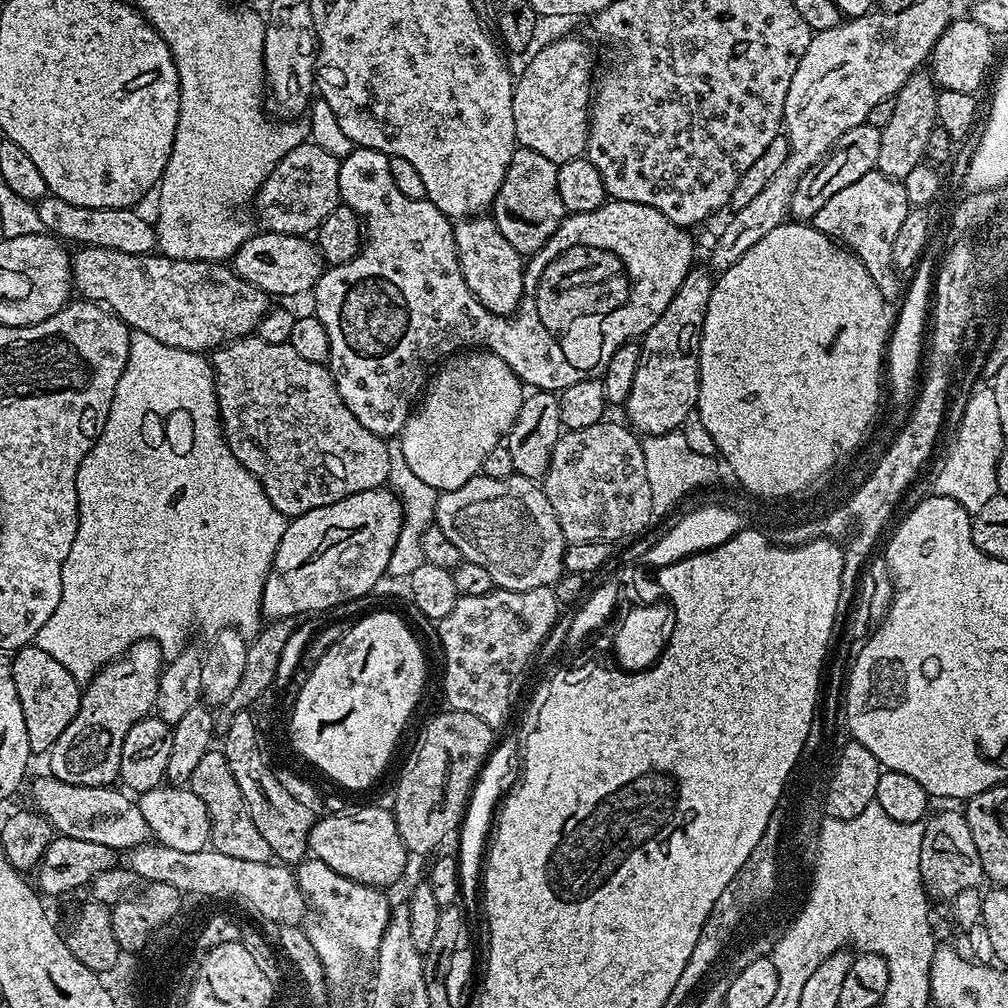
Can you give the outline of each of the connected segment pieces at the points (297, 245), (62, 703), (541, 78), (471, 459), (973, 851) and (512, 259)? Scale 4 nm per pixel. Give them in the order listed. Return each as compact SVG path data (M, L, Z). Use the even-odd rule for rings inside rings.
M260 230L242 242L230 261L230 267L243 280L258 286L258 290L268 293L269 297L276 298L296 296L299 292L311 293L326 271L326 261L311 239Z
M35 646L19 649L13 655L10 668L22 706L31 751L36 754L47 753L80 709L81 683L60 662L49 658L42 649Z
M564 36L550 41L545 48L538 48L531 53L532 61L525 66L524 73L514 80L512 109L516 143L559 166L581 159L588 146L588 121L594 95L592 52L587 42L576 36Z
M474 350L449 357L431 377L426 393L408 416L398 438L406 462L418 478L439 492L449 492L479 475L481 464L490 450L507 437L521 410L526 395L524 385L506 362L497 355Z
M963 811L940 812L934 816L927 821L922 838L920 876L924 879L929 897L941 896L948 902L962 890L979 889L980 880L985 879L985 874L982 870L982 858L978 858L978 846L974 846L974 834L970 834L968 819L965 818Z
M487 215L469 216L455 221L452 233L456 239L456 257L466 286L486 310L499 316L511 317L524 297L525 257L496 228L496 221Z

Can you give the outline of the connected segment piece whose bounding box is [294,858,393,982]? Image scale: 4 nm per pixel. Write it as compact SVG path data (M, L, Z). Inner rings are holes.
M315 858L301 860L295 865L294 873L311 915L316 915L316 921L307 925L306 931L311 945L321 958L327 979L334 982L350 975L356 961L375 961L379 942L392 916L393 905L388 902L389 893L346 878L338 874L338 870L330 870L326 862Z

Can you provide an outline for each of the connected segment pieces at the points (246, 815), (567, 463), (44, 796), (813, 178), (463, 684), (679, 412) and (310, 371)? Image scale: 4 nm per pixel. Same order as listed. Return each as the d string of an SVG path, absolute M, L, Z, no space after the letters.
M210 751L198 761L190 789L202 802L206 802L206 814L210 814L212 850L226 854L227 857L242 858L243 861L266 863L273 859L270 842L266 842L258 826L254 826L254 818L250 818L250 810L246 810L242 790L238 790L238 782L234 782L234 774L230 774L230 762L226 762L223 751Z
M611 418L600 420L594 426L586 426L586 430L565 431L554 446L550 466L542 478L542 487L568 544L599 540L613 542L623 536L632 538L643 533L654 519L641 437L627 423L615 424Z
M51 774L43 775L32 784L31 807L45 816L59 835L98 842L98 846L110 846L117 852L125 852L149 841L151 832L140 807L125 791L114 786L74 786Z
M865 122L854 126L854 130L846 130L846 134L842 134L842 138L836 143L835 149L820 161L815 170L808 172L798 182L794 190L794 198L788 207L789 213L797 221L811 221L812 217L818 214L818 210L822 210L822 206L826 206L826 202L834 198L834 194L846 190L846 186L858 182L858 178L862 178L876 168L879 146L880 129L874 125Z
M551 587L521 592L496 588L475 598L458 597L454 602L454 610L450 610L450 614L438 622L440 644L444 647L444 696L448 699L447 707L453 712L474 714L474 718L482 718L482 722L486 722L493 730L499 729L499 724L507 718L512 708L516 679L523 674L528 659L539 653L548 632L561 616L562 606Z
M693 266L688 271L670 306L666 306L658 322L642 337L640 365L622 408L628 411L627 423L644 436L683 429L686 418L696 407L700 385L700 332L704 329L706 306L714 283L713 273L704 268Z
M258 335L244 336L241 340L231 340L229 344L224 344L211 353L210 363L212 372L216 376L216 401L220 411L220 426L224 429L224 440L230 446L234 458L258 478L262 490L266 490L266 498L279 510L285 518L301 516L310 510L318 510L322 506L330 506L334 502L342 502L342 498L350 498L350 494L358 494L362 490L374 490L383 488L388 483L390 474L390 461L388 444L385 437L378 434L370 434L354 414L350 414L350 406L342 402L342 394L338 394L338 386L334 382L331 371L323 364L306 362L306 358L301 358L289 344L267 344L262 342Z

